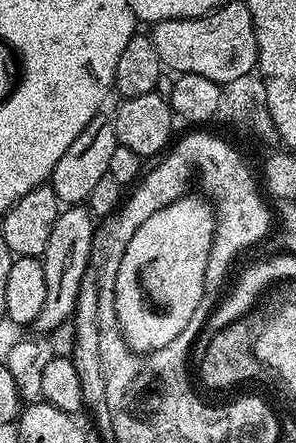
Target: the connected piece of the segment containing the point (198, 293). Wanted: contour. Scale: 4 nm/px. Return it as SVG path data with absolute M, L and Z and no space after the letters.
M186 196L159 208L139 226L123 260L119 263L119 276L115 276L115 312L121 334L130 350L138 354L150 354L152 350L171 344L175 336L183 332L185 325L192 320L195 310L207 291L207 271L209 255L217 233L217 215L214 207L204 197Z

